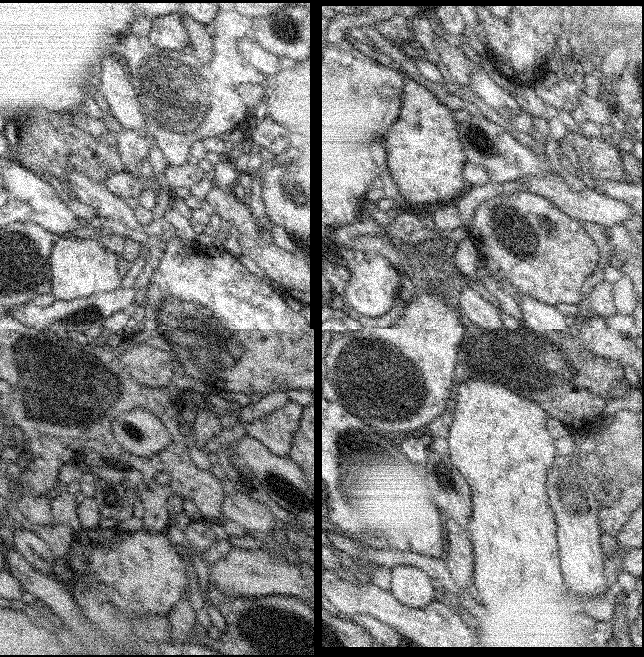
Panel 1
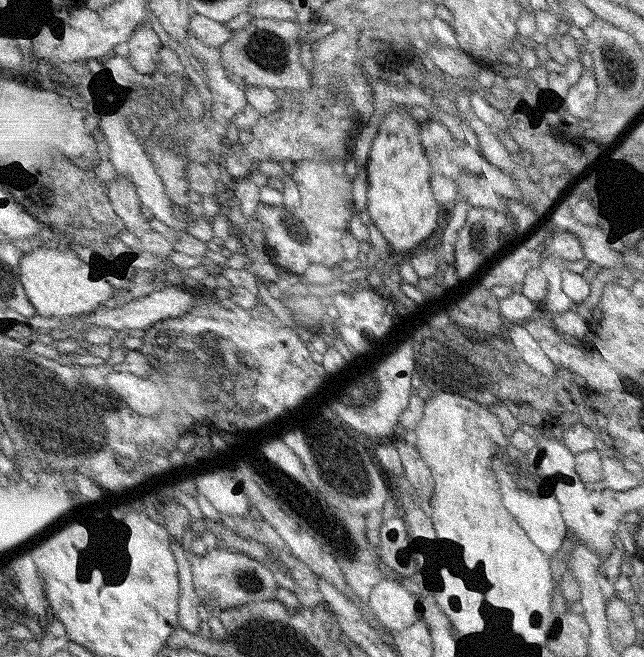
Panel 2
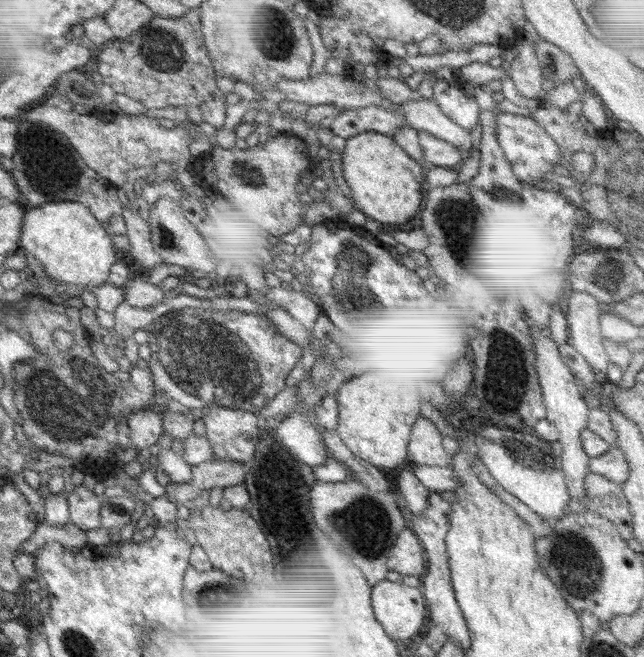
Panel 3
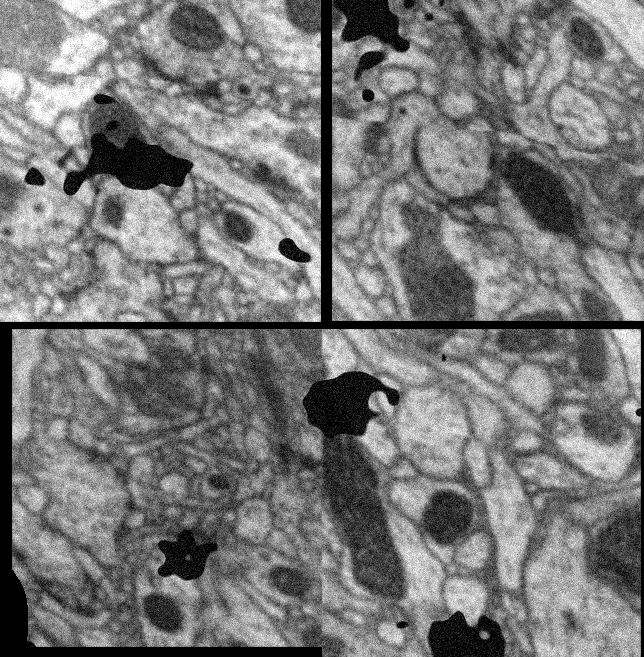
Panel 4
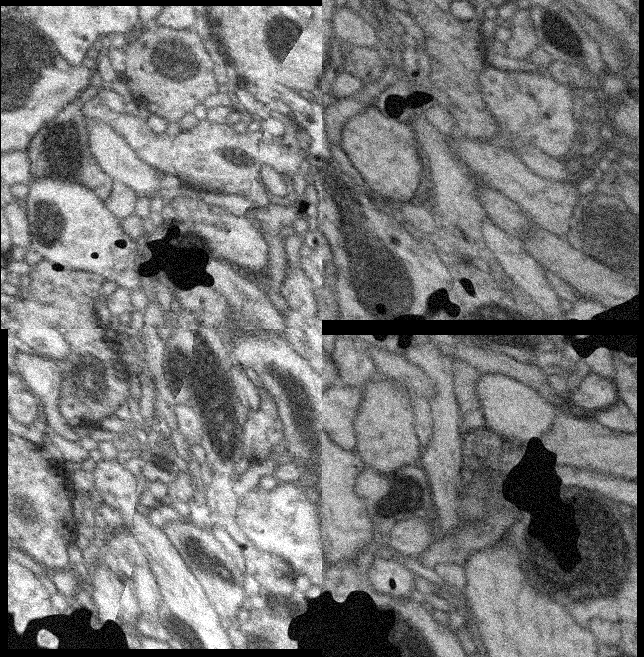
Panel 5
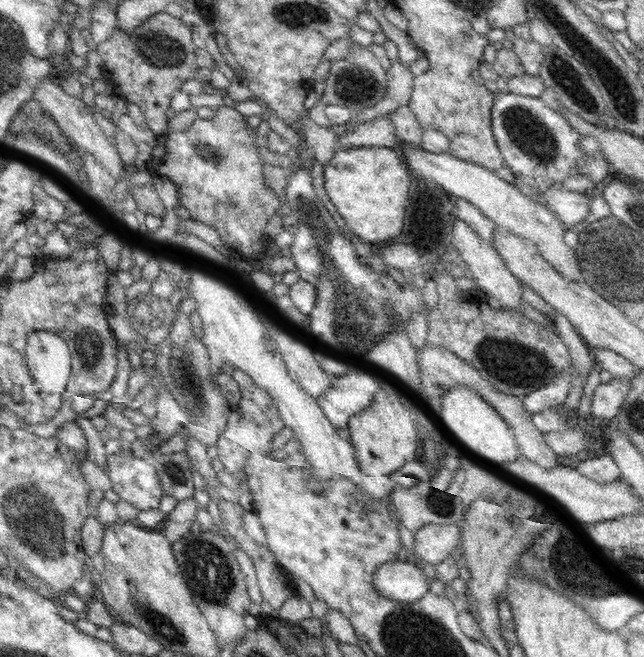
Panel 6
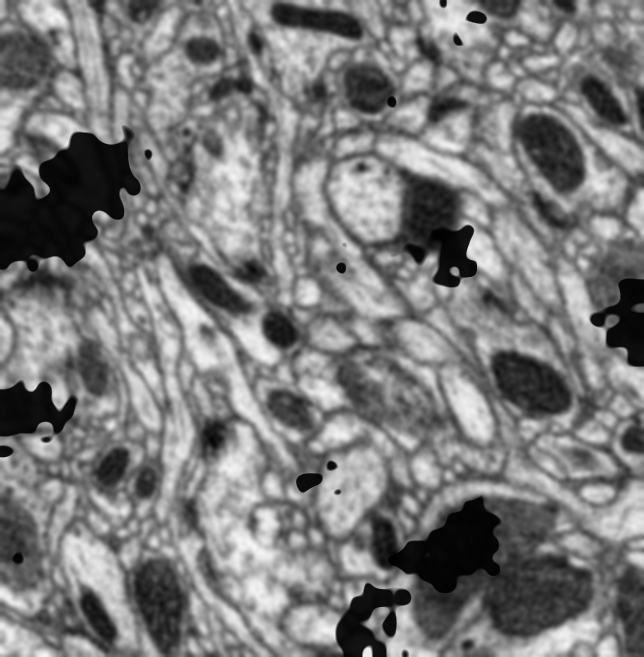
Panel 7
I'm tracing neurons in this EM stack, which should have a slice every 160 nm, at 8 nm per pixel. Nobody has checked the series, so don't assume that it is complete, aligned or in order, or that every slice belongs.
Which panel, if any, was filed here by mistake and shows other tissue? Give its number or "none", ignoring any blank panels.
none

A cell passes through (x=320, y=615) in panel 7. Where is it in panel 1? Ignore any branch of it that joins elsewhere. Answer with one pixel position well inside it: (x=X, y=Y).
(x=412, y=588)

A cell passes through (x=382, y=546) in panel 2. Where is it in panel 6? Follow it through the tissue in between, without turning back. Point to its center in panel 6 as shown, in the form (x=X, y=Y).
(x=433, y=543)

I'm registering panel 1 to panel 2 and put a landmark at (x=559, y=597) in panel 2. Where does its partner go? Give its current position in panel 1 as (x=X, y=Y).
(x=589, y=599)

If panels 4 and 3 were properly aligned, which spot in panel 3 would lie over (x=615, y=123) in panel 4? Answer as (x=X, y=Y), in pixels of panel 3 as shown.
(x=578, y=162)

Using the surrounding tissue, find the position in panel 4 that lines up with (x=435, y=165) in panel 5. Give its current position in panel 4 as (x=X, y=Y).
(x=507, y=168)

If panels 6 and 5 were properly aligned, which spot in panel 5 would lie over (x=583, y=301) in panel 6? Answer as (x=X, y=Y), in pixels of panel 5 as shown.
(x=589, y=272)

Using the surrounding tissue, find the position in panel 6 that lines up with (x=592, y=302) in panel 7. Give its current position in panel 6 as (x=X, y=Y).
(x=584, y=271)

